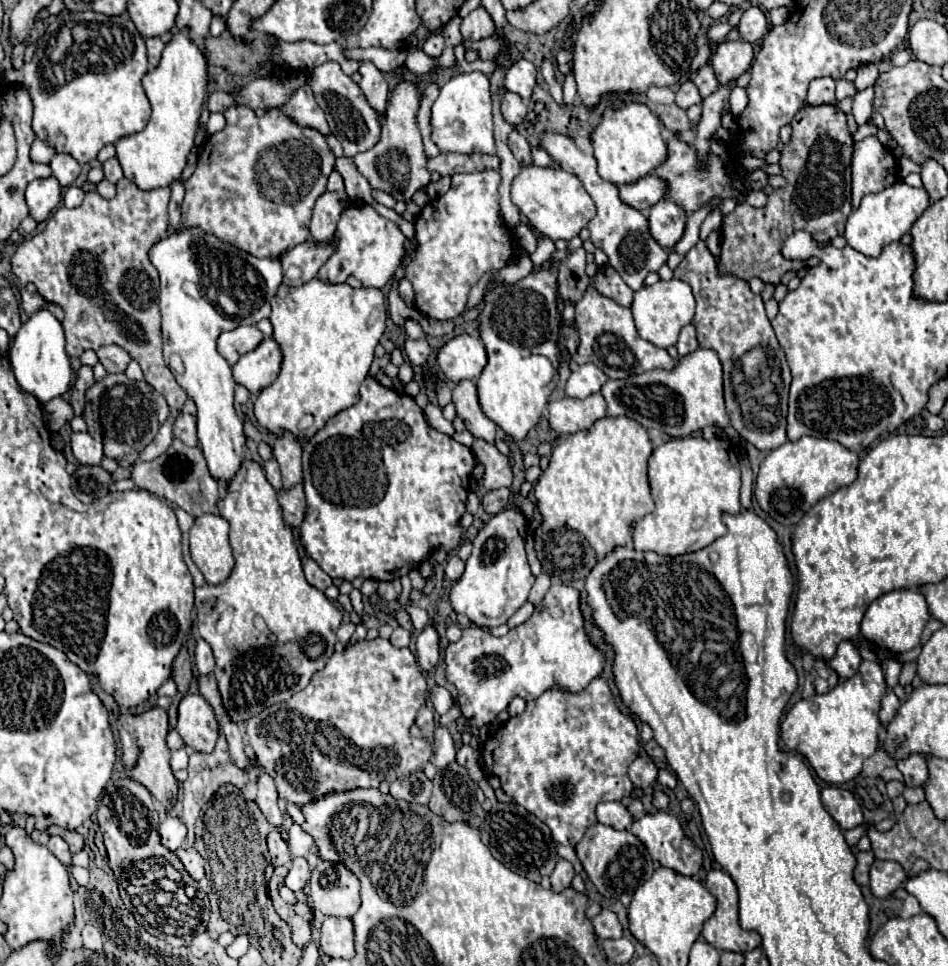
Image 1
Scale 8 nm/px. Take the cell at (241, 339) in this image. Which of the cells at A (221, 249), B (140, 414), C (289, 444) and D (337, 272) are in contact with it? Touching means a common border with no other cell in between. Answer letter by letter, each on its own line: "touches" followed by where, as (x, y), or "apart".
A: touches (218, 336)
B: apart
C: apart
D: apart

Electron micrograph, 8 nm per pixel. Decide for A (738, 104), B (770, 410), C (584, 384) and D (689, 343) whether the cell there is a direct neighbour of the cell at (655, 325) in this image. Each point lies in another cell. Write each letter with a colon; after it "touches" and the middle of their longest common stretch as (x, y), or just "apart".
A: apart
B: touches (692, 293)
C: apart
D: touches (679, 333)

